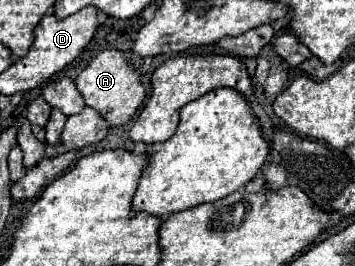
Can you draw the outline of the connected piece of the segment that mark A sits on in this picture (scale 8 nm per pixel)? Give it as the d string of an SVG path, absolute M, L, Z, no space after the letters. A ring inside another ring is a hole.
M113 47L99 51L91 59L91 63L79 73L75 83L85 99L85 105L105 115L111 127L127 123L135 115L135 111L139 109L139 105L145 101L145 95L147 95L145 85L141 81L141 71L133 67L133 63L123 55L123 51L113 49Z

